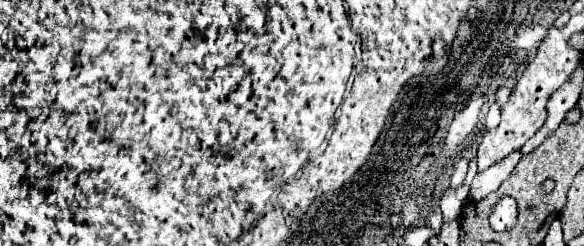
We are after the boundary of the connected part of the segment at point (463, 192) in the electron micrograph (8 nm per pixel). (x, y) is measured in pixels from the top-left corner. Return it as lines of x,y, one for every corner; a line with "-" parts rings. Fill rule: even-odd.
463,184
459,188
449,188
443,196
441,196
441,212
443,212
443,220
457,220
463,208
463,202
469,198
469,186

